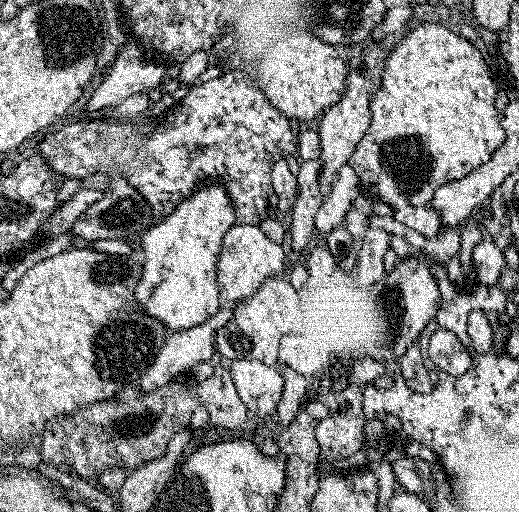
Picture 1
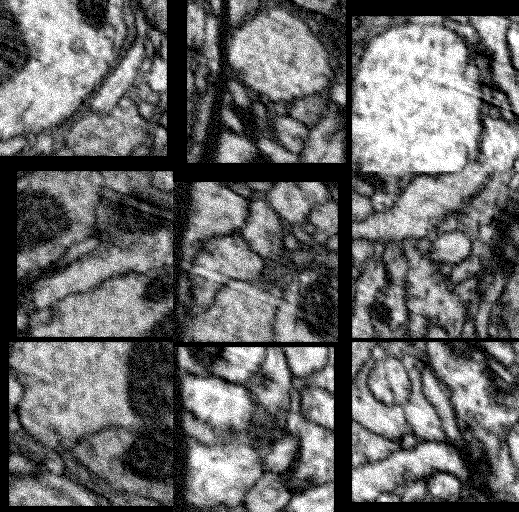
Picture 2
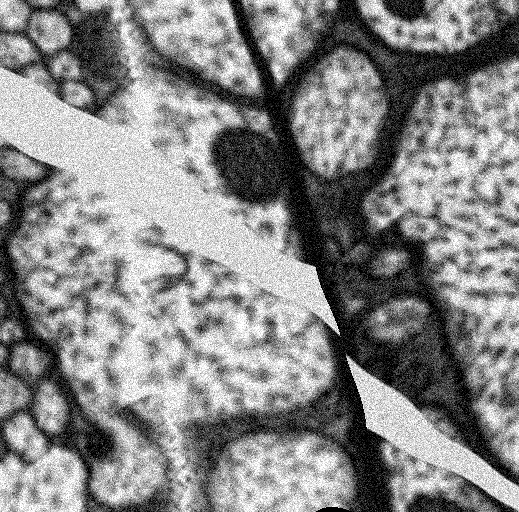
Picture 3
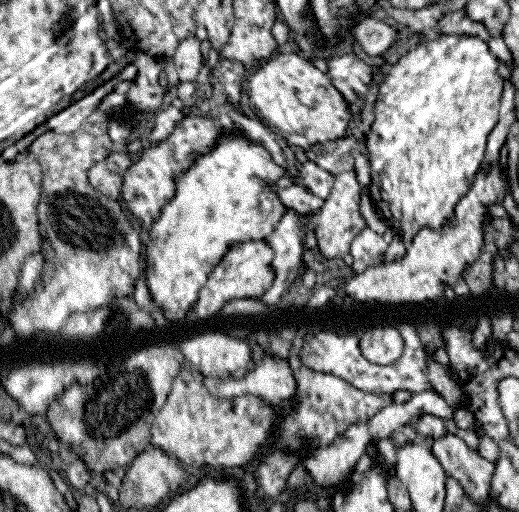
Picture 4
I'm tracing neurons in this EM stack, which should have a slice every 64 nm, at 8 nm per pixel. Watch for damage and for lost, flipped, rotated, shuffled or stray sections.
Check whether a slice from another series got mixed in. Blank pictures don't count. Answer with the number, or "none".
3

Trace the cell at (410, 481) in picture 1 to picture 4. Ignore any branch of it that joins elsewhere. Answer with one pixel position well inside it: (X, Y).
(432, 428)

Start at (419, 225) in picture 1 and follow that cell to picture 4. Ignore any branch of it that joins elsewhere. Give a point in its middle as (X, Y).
(396, 251)

